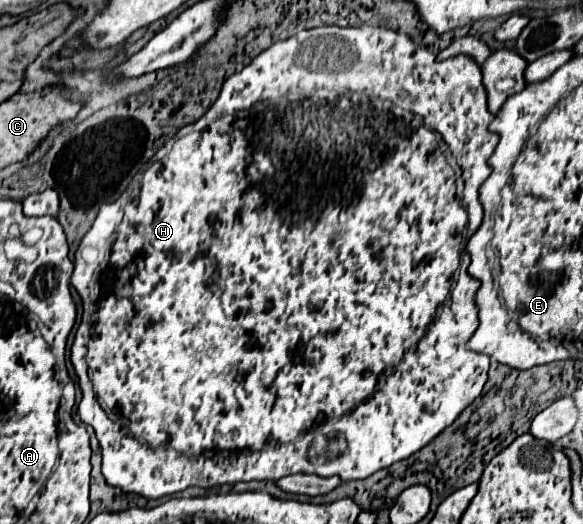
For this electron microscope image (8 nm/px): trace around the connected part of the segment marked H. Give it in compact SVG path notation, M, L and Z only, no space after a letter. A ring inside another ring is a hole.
M386 27L304 29L286 41L274 43L270 49L254 57L242 71L228 77L216 103L202 119L196 121L196 129L176 139L172 151L146 169L138 195L128 203L130 191L126 191L114 203L100 207L92 229L84 235L76 251L70 283L84 301L92 301L92 311L96 313L92 333L86 331L84 335L78 327L72 343L70 359L82 389L82 401L78 403L76 413L82 423L94 427L102 449L102 475L106 483L120 487L124 493L160 499L192 485L214 487L238 481L278 481L294 473L314 473L320 477L338 475L342 481L366 479L372 473L420 451L450 423L454 423L454 419L480 395L490 367L488 355L466 349L466 341L478 329L474 295L480 283L466 273L470 257L466 251L460 253L462 231L466 225L472 235L482 221L478 187L484 183L486 175L490 175L488 157L498 145L498 135L488 131L490 121L492 113L486 105L482 67L474 59L458 55L454 59L436 61L432 51L414 45L408 35L400 35ZM440 141L448 145L452 157L462 169L464 192L461 203L456 199L454 169L446 161ZM88 283L96 285L94 295L98 299L88 299Z

